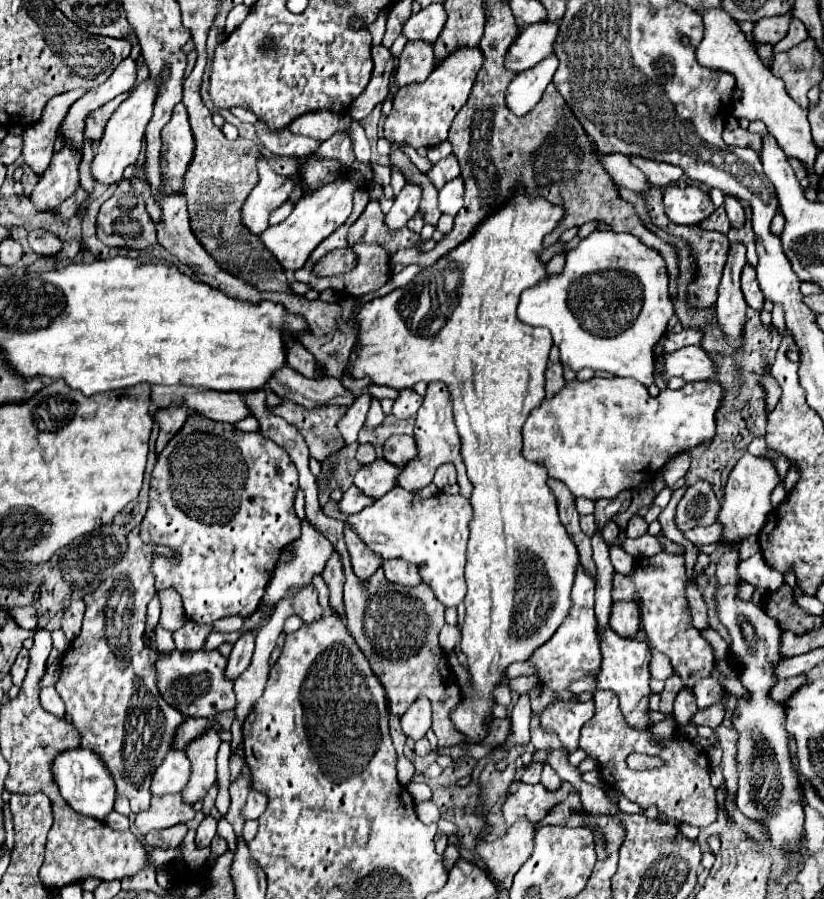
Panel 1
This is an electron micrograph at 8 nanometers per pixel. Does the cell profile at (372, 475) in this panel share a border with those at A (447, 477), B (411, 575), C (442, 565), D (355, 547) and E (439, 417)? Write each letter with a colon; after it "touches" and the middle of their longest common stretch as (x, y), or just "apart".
A: apart
B: apart
C: touches (387, 493)
D: apart
E: touches (399, 478)

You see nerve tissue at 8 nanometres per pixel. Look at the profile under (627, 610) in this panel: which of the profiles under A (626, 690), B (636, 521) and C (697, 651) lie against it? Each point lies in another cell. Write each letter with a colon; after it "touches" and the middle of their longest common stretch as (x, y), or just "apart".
A: touches (620, 635)
B: apart
C: touches (624, 600)

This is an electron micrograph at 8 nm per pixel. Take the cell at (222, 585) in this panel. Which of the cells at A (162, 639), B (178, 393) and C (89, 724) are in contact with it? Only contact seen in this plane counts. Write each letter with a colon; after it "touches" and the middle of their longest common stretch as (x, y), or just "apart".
A: apart
B: touches (210, 417)
C: touches (152, 572)

